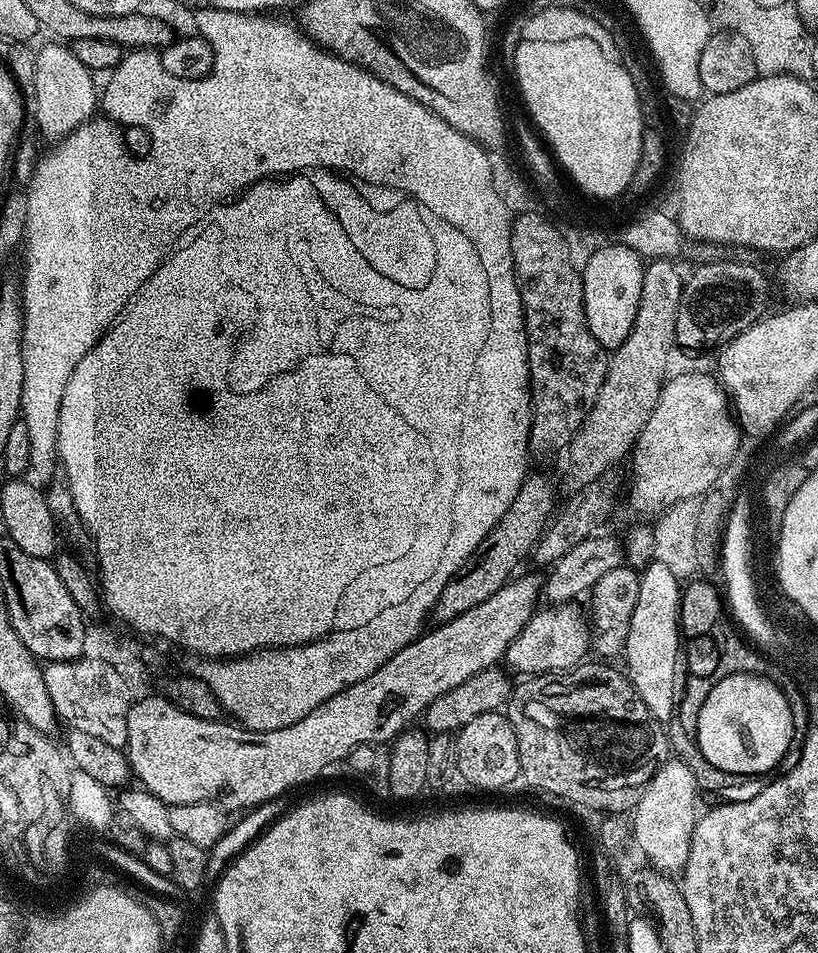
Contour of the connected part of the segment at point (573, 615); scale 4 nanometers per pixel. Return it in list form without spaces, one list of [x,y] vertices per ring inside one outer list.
[[[573,602],[541,607],[520,631],[518,638],[510,642],[504,651],[503,663],[513,673],[521,672],[519,675],[524,678],[546,672],[566,672],[577,667],[587,657],[584,655],[590,652],[590,620],[580,606]]]

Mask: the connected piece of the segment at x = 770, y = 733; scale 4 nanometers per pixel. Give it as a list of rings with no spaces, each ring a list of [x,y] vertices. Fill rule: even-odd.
[[[739,672],[722,678],[706,694],[694,733],[697,746],[711,766],[738,775],[765,775],[779,769],[780,759],[794,742],[792,708],[781,685],[766,676]]]

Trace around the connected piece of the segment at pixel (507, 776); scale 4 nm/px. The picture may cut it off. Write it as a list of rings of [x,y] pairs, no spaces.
[[[503,711],[478,714],[455,733],[458,766],[456,771],[459,779],[481,788],[484,792],[492,792],[495,788],[504,788],[515,780],[521,779],[520,763],[518,762],[518,738]]]

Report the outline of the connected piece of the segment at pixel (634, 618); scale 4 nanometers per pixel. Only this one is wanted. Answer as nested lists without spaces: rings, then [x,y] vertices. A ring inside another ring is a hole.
[[[654,559],[640,575],[638,602],[630,617],[622,653],[623,667],[628,681],[634,686],[638,698],[646,702],[646,710],[661,722],[668,722],[678,712],[678,676],[676,667],[682,664],[682,637],[680,634],[680,594],[682,583],[676,577],[671,563]]]

